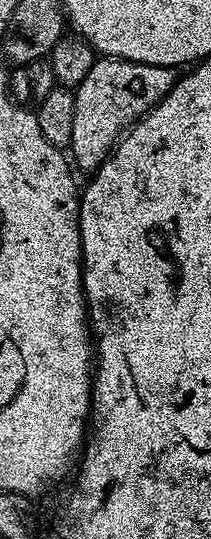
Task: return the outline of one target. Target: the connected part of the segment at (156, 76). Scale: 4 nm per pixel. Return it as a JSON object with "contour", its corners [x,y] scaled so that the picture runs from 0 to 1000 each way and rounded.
{"contour":[[[455,106],[441,126],[422,126],[422,141],[351,161],[346,252],[327,273],[351,306],[360,301],[408,319],[464,315],[588,243],[739,197],[829,161],[834,150],[834,132],[806,122]]]}

